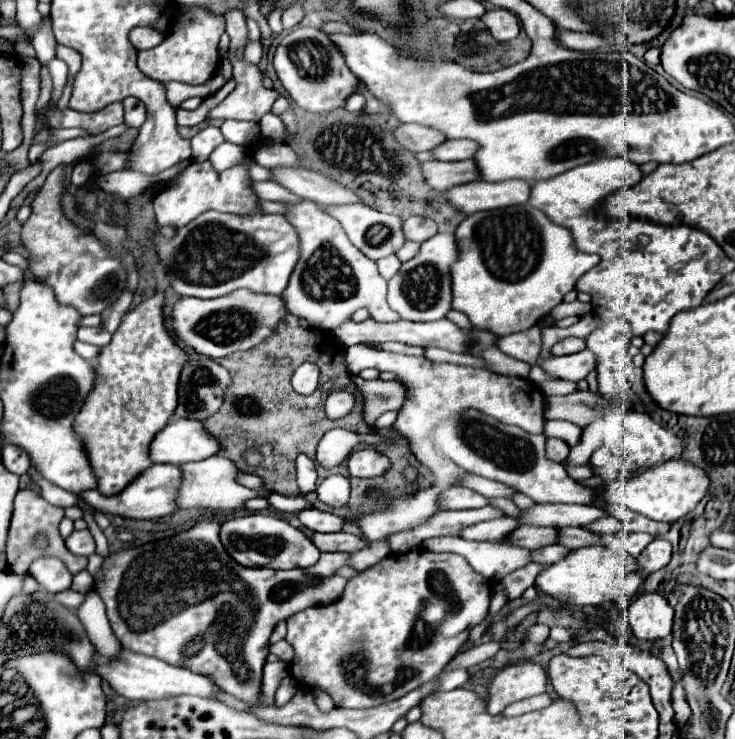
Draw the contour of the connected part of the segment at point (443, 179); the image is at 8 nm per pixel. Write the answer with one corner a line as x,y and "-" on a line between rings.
474,159
454,161
454,163
426,161
422,163
422,173
424,173
426,183
434,191
446,191
448,187
470,183
478,179
478,169
476,169

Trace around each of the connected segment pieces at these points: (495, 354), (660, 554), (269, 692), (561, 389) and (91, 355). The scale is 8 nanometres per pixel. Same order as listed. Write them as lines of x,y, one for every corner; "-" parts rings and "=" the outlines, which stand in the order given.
494,345
494,347
488,347
488,349
482,351
482,355
478,355
478,357
484,359
486,365
488,365
488,369
494,371
494,373
514,375
514,377
522,377
522,379
528,377
530,365
528,365
528,363
522,363
522,361
516,361
514,357
504,355
496,345
=
654,539
636,559
638,559
638,567
644,571
644,575
650,575
662,567
668,565
672,555
672,547
666,539
=
276,661
276,663
266,663
264,665
264,679
262,679
262,697
266,701
266,705
274,703
274,693
276,687
280,683
282,677
288,675
288,665
284,661
=
554,379
554,381
542,381
542,391
546,395
566,395
566,393
574,393
576,391
576,383
572,381
560,381
560,379
=
76,341
76,343
74,343
74,351
76,351
80,357
84,357
86,361
94,361
100,349
98,349
96,345
90,345
90,343
82,343
82,341

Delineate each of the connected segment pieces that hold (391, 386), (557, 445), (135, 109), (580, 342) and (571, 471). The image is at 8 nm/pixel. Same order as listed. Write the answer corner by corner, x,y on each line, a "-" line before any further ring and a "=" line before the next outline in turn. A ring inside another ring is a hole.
354,375
352,383
360,391
364,399
364,411
362,417
368,427
374,427
374,421
386,413
400,409
402,401
406,399
406,389
396,381
364,381
362,377
=
554,437
546,439
546,455
548,455
548,459
554,459
556,463
562,463
562,461
566,461
568,453
570,453
570,447
566,445
564,439
554,439
=
126,97
122,103
124,103
124,123
128,127
138,129
146,119
146,107
142,107
142,101
136,97
=
566,337
566,339
558,341
558,343
550,349
550,353
552,353
552,355
572,355
572,353
578,353
578,351
582,351
582,349
586,349
584,339
580,339
580,337
=
565,463
565,468
570,477
575,480
585,480
594,476
593,471
590,466
569,466

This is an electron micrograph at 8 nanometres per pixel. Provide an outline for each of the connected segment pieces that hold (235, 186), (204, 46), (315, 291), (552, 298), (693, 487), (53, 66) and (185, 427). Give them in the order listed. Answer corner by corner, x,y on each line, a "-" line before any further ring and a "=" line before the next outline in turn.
192,161
176,177
176,183
168,191
158,193
152,199
152,203
154,203
158,225
160,227
174,227
174,229
184,227
194,217
198,217
210,209
220,211
220,213
236,213
236,215
248,215
248,213
260,211
256,205
256,195
250,189
250,177
248,177
246,165
238,165
238,167
218,173
212,169
212,165
208,161
204,161
204,163
=
184,9
178,11
170,33
164,37
160,45
148,51
138,51
138,67
142,73
156,81
180,81
188,85
202,85
206,83
220,67
220,53
218,41
224,33
224,17
208,13
206,9
=
304,199
300,203
284,205
284,215
298,231
300,239
300,259
290,275
286,291
280,295
288,313
306,319
310,327
318,329
338,327
360,307
368,309
374,321
398,321
400,315
394,313
386,303
386,279
378,273
376,263
350,243
348,235
342,231
342,225
314,201
=
528,203
466,217
456,229
456,243
458,259
450,267
452,309
466,313
472,325
492,331
498,337
534,327
558,303
562,303
562,297
576,287
576,281
600,261
598,255
578,251
574,247
574,237
566,227
552,223
546,215
542,215
542,211
530,207
=
670,459
666,463
660,463
642,473
636,473
636,475
618,473
618,477
608,479
608,483
600,489
604,489
604,493
606,493
606,505
622,505
622,507
628,507
654,521
670,523
670,521
684,517
686,513
690,513
696,507
696,503
706,495
708,483
710,483
710,479
706,477
706,473
700,467
680,461
680,459
=
54,57
52,61
48,61
46,67
48,67
48,71
50,71
50,75
52,75
52,81
54,81
52,99
58,101
60,95
62,95
62,87
64,87
64,83
66,83
66,79
68,79
68,65
66,65
62,59
=
172,417
170,423
154,435
150,443
150,459
152,463
182,465
212,457
218,449
220,441
204,431
200,421

